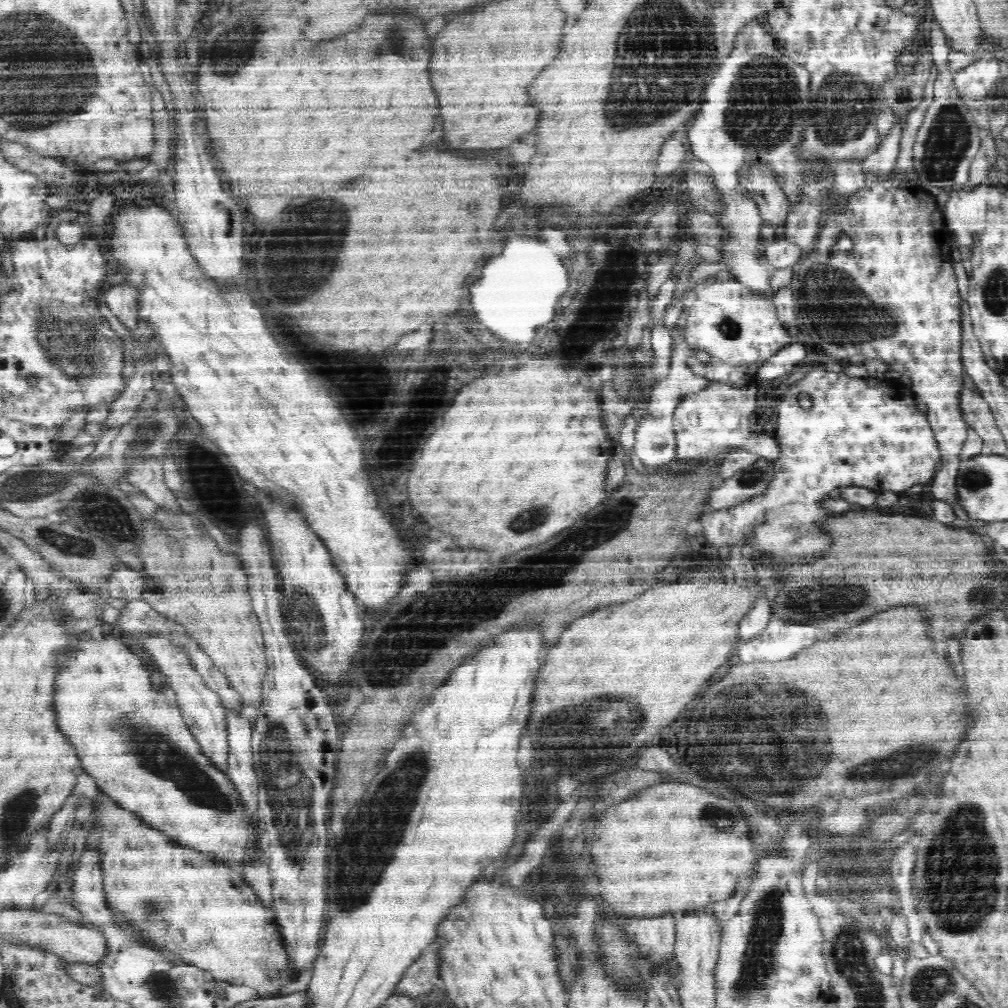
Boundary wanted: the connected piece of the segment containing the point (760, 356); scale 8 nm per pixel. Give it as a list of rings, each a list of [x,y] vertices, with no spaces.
[[[712,274],[700,282],[688,281],[686,286],[686,292],[680,298],[683,300],[680,314],[688,328],[685,330],[686,341],[696,352],[688,358],[694,374],[706,376],[706,380],[722,378],[744,384],[754,378],[756,366],[762,360],[768,360],[774,352],[793,341],[778,321],[778,310],[769,293],[750,287],[736,276]]]

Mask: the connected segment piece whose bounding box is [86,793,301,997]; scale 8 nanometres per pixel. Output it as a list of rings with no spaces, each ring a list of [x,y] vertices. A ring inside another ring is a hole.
[[[101,793],[99,795],[100,805],[95,810],[97,823],[94,826],[94,830],[90,832],[86,844],[98,844],[104,851],[104,890],[106,896],[107,906],[114,907],[114,909],[120,909],[128,915],[128,921],[134,923],[136,927],[142,927],[142,931],[156,943],[182,956],[184,962],[202,967],[204,970],[209,970],[213,974],[213,978],[221,981],[231,980],[237,985],[250,986],[254,988],[260,997],[275,997],[282,994],[282,988],[288,988],[292,982],[296,982],[300,976],[300,967],[294,964],[290,952],[287,949],[287,941],[284,940],[283,929],[278,924],[278,915],[276,915],[276,909],[272,904],[267,905],[262,903],[260,899],[260,893],[252,885],[248,883],[243,874],[238,871],[232,870],[228,866],[222,866],[220,863],[216,863],[212,860],[208,860],[201,852],[186,848],[184,846],[176,845],[171,840],[168,840],[162,832],[146,826],[141,820],[136,817],[129,810],[126,810],[116,803],[114,803],[108,795]]]

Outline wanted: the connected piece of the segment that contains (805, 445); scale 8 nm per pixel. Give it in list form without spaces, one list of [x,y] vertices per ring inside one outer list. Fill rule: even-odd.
[[[824,368],[805,372],[804,380],[800,379],[790,388],[790,392],[784,396],[784,400],[780,402],[780,408],[778,408],[776,430],[774,430],[774,440],[776,440],[778,450],[776,456],[770,461],[772,474],[769,483],[766,483],[761,491],[743,498],[738,504],[717,511],[704,510],[704,512],[700,514],[698,520],[702,524],[704,538],[710,542],[710,546],[712,546],[714,550],[720,550],[722,546],[726,546],[726,548],[750,546],[750,548],[756,550],[762,558],[766,558],[766,560],[770,560],[772,564],[778,564],[778,566],[780,566],[780,564],[784,564],[784,566],[794,566],[794,564],[816,562],[816,560],[820,560],[820,558],[832,548],[832,544],[834,544],[834,536],[832,536],[830,532],[824,532],[824,530],[826,530],[826,524],[820,522],[820,520],[828,520],[830,516],[834,516],[834,511],[826,505],[826,502],[831,499],[830,492],[836,490],[838,486],[864,486],[869,489],[872,488],[874,492],[876,492],[876,490],[892,490],[898,493],[905,492],[914,484],[920,482],[929,487],[930,480],[932,480],[932,476],[940,462],[937,444],[927,413],[919,411],[918,407],[916,407],[917,404],[916,400],[914,400],[914,396],[910,396],[912,393],[908,392],[908,389],[902,390],[902,388],[896,380],[874,378],[874,376],[868,376],[868,374],[866,374],[866,378],[848,378],[848,376],[844,376],[844,374],[840,373],[836,376],[836,372],[828,372],[828,370],[824,370]],[[798,392],[800,392],[800,394],[808,392],[808,394],[812,396],[810,408],[798,408]]]

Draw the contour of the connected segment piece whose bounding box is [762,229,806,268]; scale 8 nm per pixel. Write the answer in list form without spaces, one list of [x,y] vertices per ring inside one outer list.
[[[780,229],[774,235],[769,245],[762,245],[771,268],[792,267],[804,255],[806,248],[800,247],[800,244],[794,243],[783,229]]]

